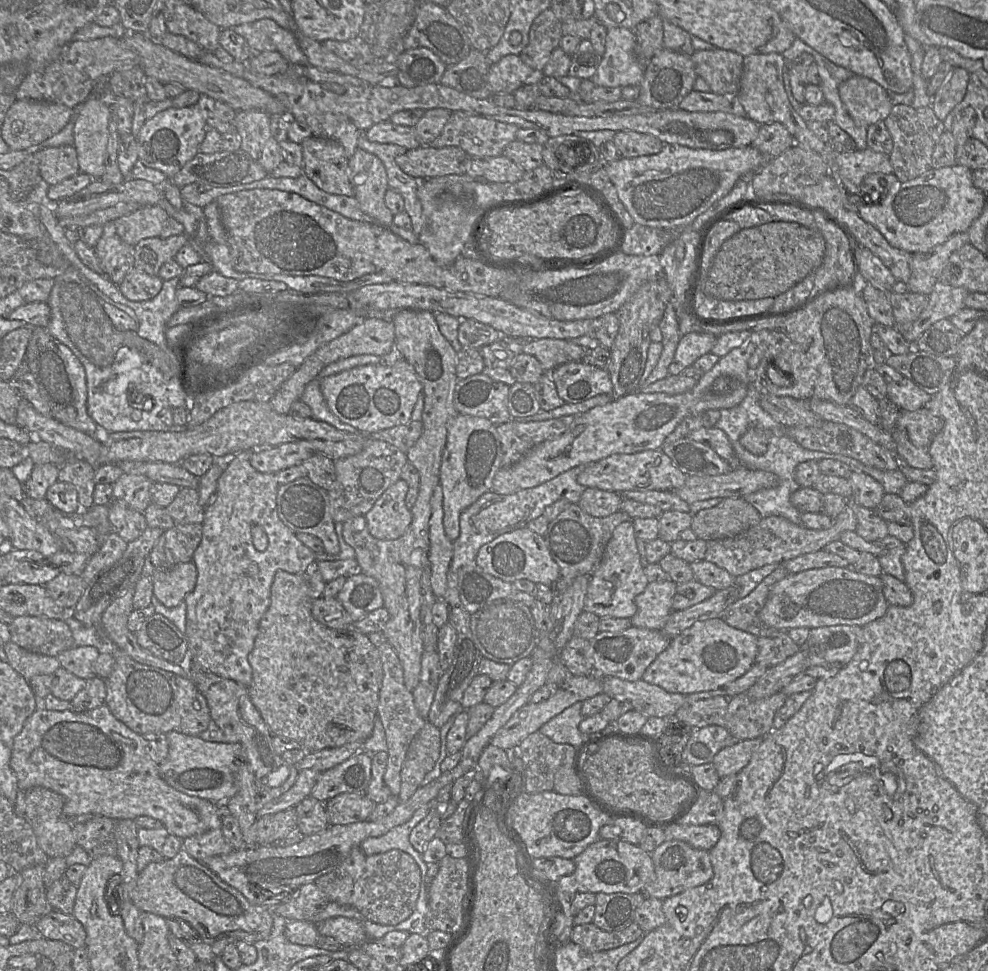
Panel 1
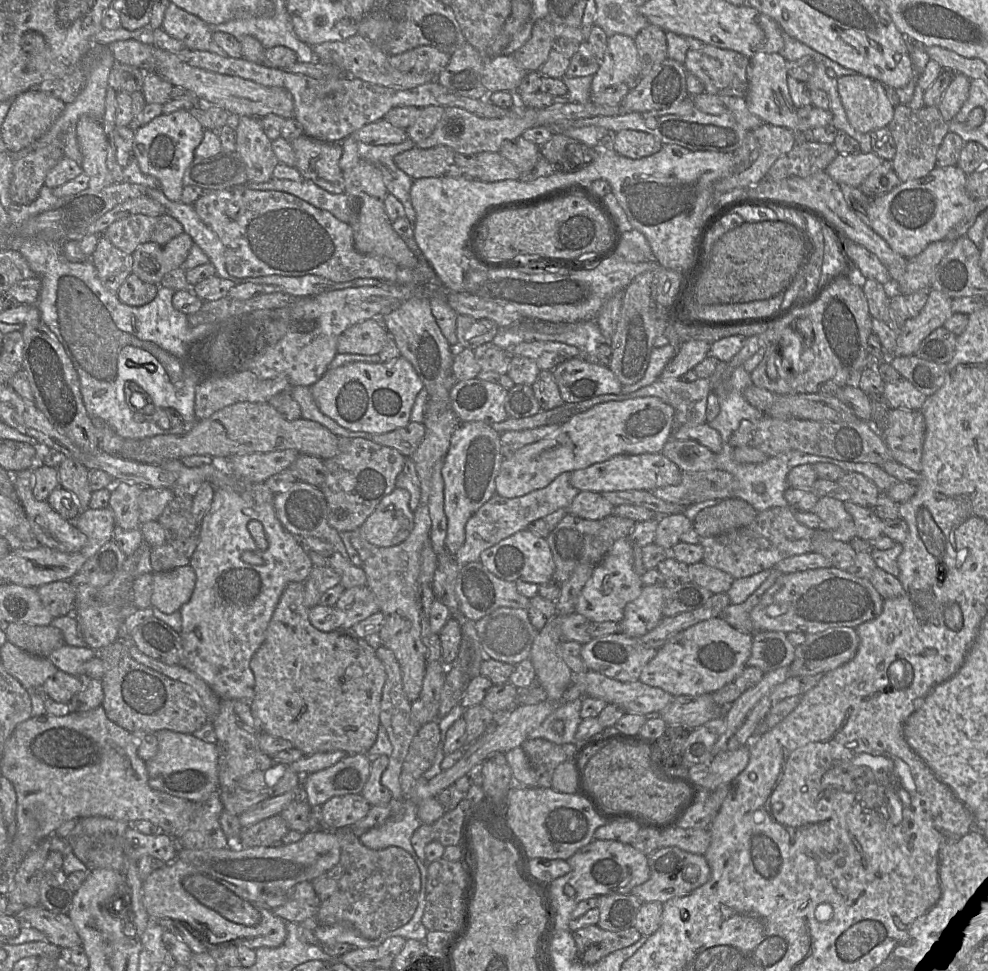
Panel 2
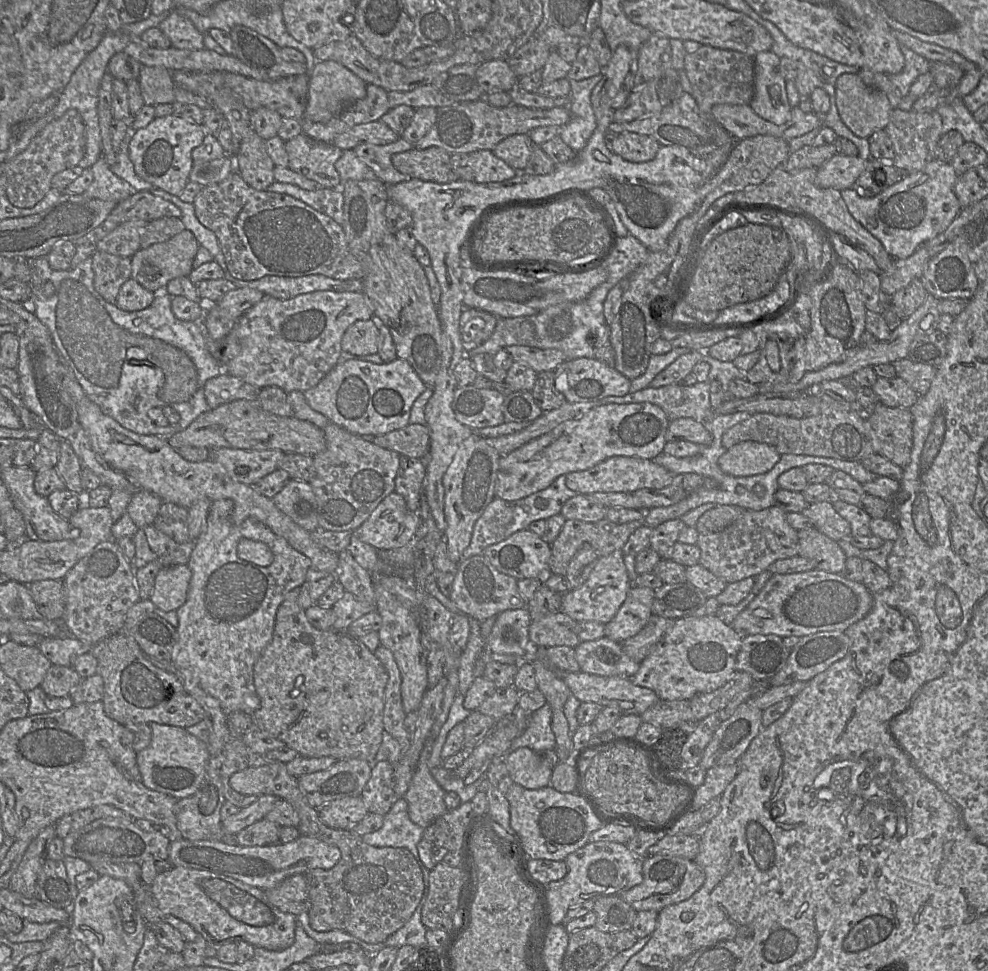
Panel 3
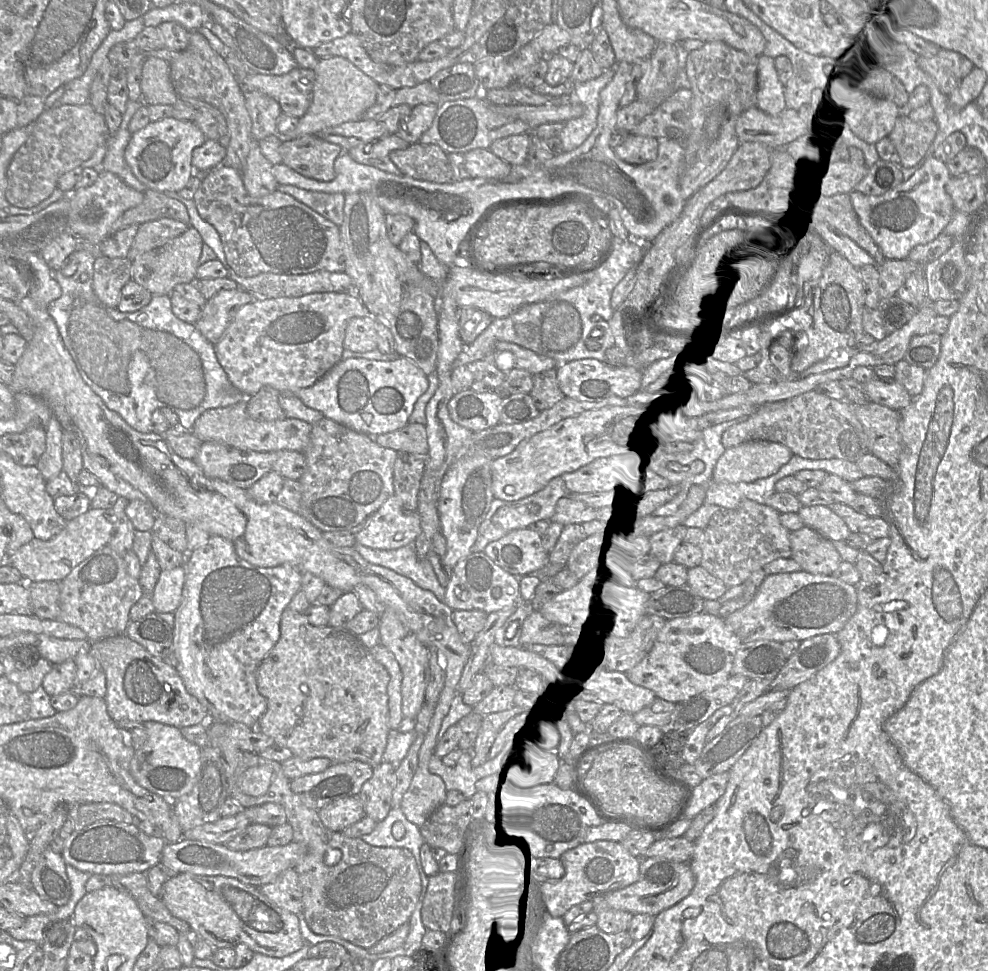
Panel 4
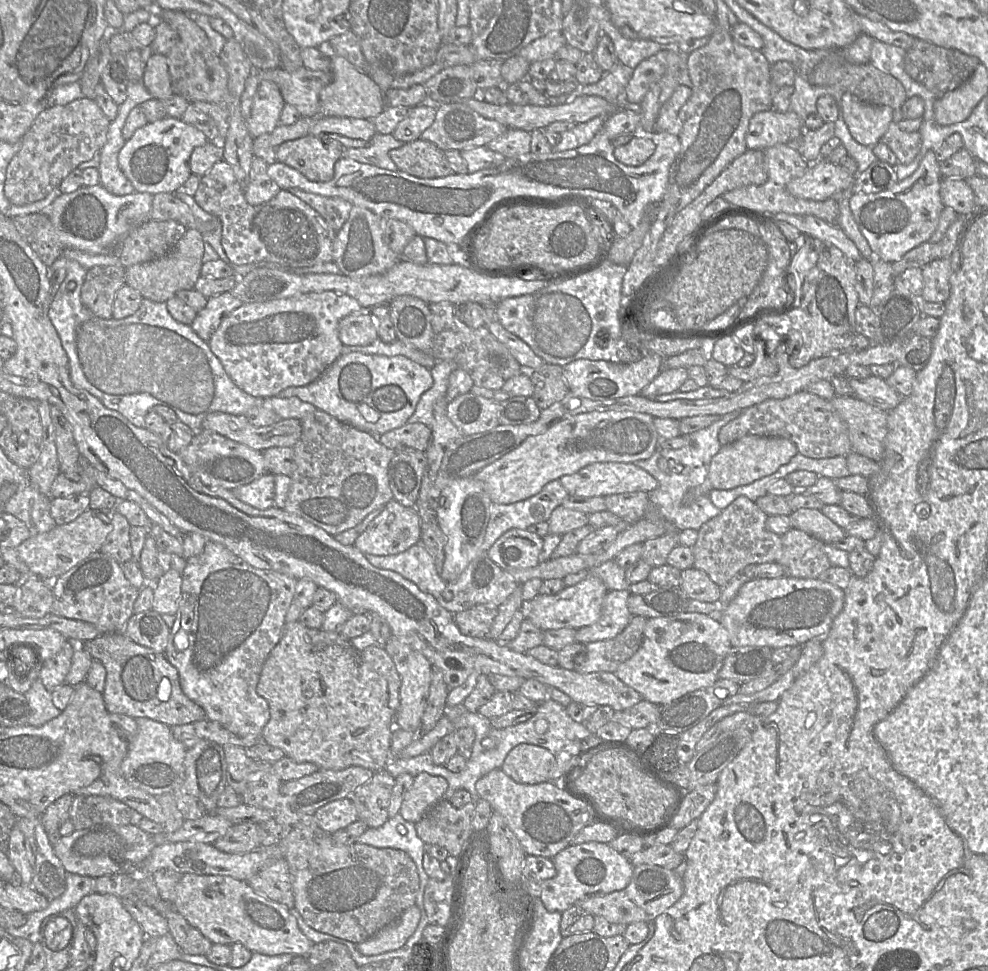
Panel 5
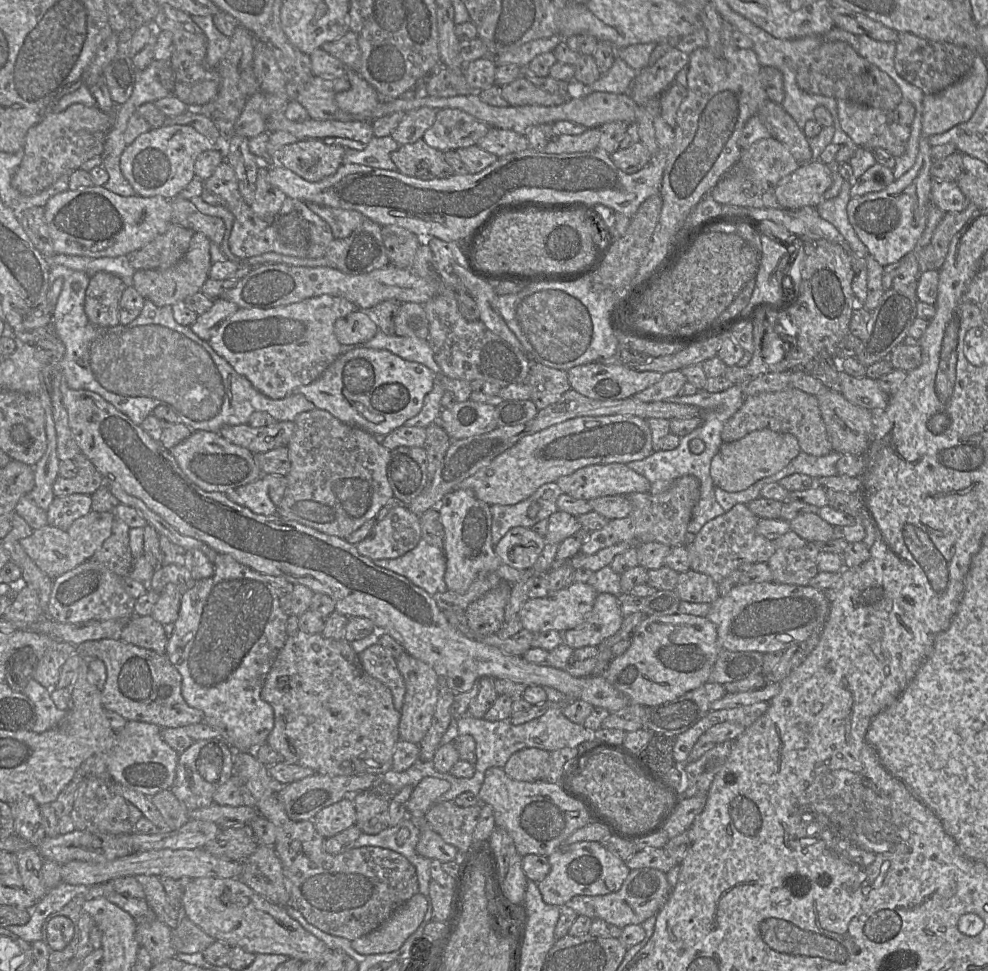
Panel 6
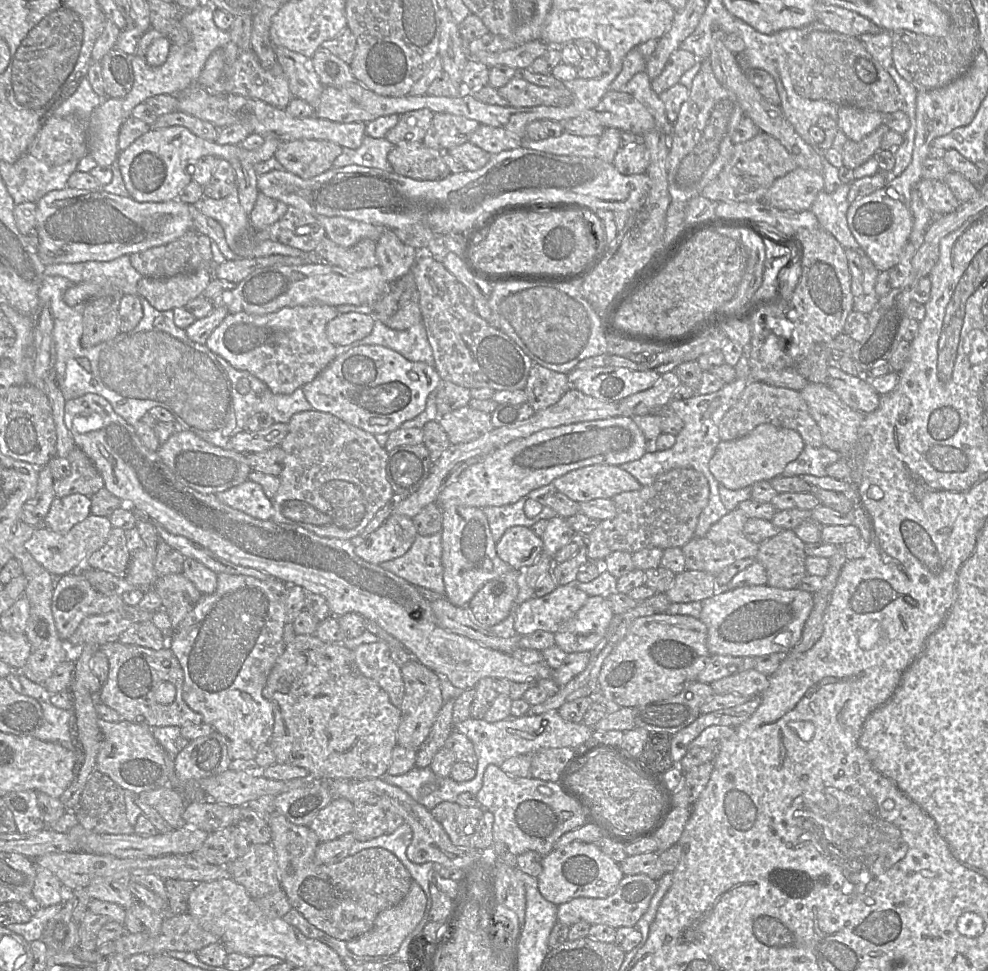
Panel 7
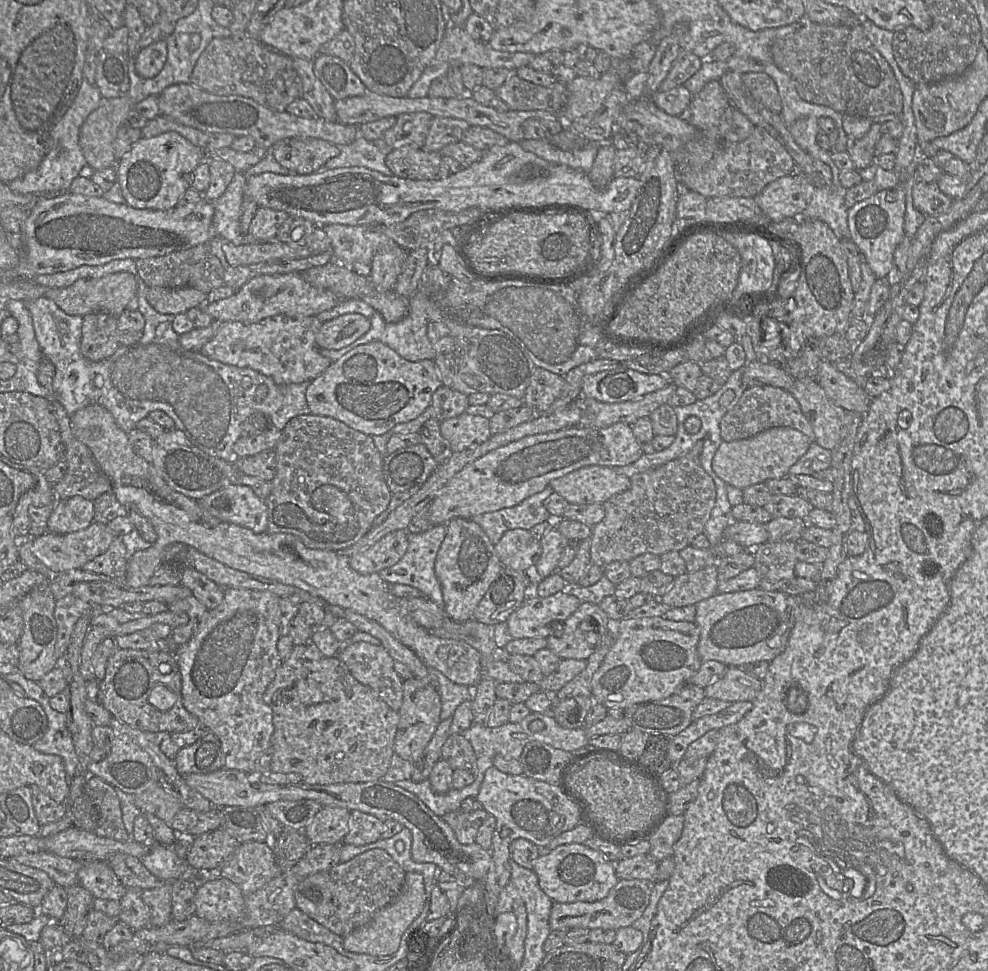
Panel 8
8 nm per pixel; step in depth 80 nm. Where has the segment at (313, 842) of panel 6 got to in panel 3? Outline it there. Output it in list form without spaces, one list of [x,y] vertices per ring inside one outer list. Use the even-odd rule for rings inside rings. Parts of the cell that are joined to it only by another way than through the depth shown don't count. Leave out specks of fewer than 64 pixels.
[[[243,711],[227,714],[229,740],[219,754],[219,770],[226,801],[238,808],[256,802],[260,795],[243,795],[230,785],[234,773],[250,767],[269,766],[275,779],[265,788],[263,795],[275,795],[289,802],[299,816],[297,827],[300,835],[314,837],[340,849],[341,858],[331,869],[313,869],[304,874],[310,899],[308,910],[310,926],[318,932],[345,931],[367,943],[384,942],[400,929],[418,906],[424,881],[421,868],[407,849],[402,847],[375,847],[365,843],[362,837],[351,830],[338,830],[326,826],[319,817],[318,809],[310,806],[299,788],[298,777],[291,775],[286,763],[268,760],[252,751],[242,740],[243,735],[254,726],[253,718]]]

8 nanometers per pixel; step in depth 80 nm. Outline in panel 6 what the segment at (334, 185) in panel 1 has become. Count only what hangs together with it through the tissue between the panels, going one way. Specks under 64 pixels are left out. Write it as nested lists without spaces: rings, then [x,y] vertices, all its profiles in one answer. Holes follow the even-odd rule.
[[[307,139],[288,144],[271,158],[309,182],[319,182],[336,173],[342,165],[345,148],[321,140]]]

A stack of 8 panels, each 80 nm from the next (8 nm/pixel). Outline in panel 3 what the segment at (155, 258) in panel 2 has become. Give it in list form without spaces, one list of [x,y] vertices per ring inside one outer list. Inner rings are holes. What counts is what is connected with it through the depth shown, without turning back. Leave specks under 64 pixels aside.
[[[185,229],[171,239],[147,248],[138,250],[132,258],[131,278],[141,286],[154,293],[166,288],[169,281],[174,278],[189,276],[193,268],[193,261],[197,255],[200,244],[194,234]]]

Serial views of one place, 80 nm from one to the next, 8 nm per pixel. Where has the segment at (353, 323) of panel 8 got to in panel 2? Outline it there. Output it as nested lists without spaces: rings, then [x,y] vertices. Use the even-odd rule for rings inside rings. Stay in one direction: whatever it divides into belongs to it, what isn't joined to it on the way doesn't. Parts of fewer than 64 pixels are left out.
[[[380,318],[359,322],[345,330],[338,338],[337,353],[378,355],[388,339],[388,331]]]

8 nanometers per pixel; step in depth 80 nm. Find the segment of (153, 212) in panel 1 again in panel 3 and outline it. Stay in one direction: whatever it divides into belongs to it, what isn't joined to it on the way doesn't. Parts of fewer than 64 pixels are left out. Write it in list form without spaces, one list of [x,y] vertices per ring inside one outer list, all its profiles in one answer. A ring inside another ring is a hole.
[[[142,219],[120,224],[96,244],[96,250],[121,257],[132,257],[141,249],[141,235],[147,224],[148,222]]]

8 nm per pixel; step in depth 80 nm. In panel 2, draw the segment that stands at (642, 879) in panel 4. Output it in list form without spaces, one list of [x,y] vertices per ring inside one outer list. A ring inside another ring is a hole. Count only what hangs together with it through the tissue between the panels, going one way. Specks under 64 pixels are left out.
[[[670,846],[658,848],[646,856],[650,877],[645,883],[634,887],[631,891],[631,894],[638,897],[643,903],[654,901],[665,903],[672,898],[687,896],[710,879],[711,869],[704,855],[693,854]]]

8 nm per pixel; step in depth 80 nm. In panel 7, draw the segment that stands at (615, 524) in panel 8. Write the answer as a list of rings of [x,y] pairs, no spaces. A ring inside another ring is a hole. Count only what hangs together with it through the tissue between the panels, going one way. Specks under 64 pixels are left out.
[[[677,468],[670,470],[650,485],[639,490],[622,492],[612,498],[616,515],[611,519],[600,521],[594,531],[586,537],[587,556],[589,562],[602,563],[610,554],[616,551],[631,554],[645,548],[681,548],[694,537],[699,516],[709,500],[709,484],[705,476],[692,468]]]

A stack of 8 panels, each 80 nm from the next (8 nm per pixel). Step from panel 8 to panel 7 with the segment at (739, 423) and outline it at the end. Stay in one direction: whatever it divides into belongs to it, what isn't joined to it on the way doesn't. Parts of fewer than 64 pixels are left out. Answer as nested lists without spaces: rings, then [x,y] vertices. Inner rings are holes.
[[[751,380],[738,402],[722,418],[719,437],[722,441],[736,440],[761,424],[772,424],[795,430],[801,435],[805,445],[815,448],[823,446],[821,430],[799,391]]]

